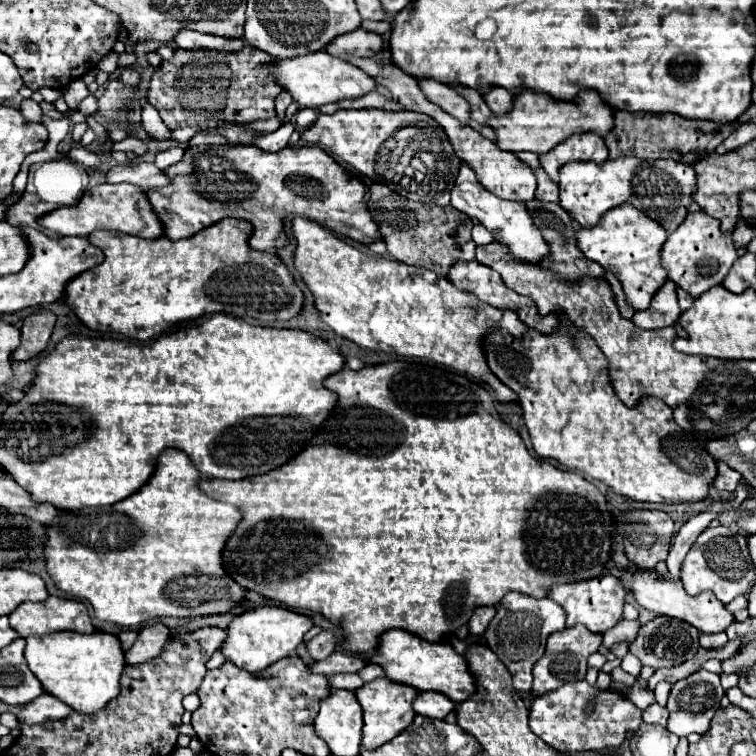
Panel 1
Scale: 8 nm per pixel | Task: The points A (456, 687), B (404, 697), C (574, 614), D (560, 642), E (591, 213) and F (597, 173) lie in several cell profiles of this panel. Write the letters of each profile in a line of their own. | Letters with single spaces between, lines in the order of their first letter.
A
B
C
D
E F

